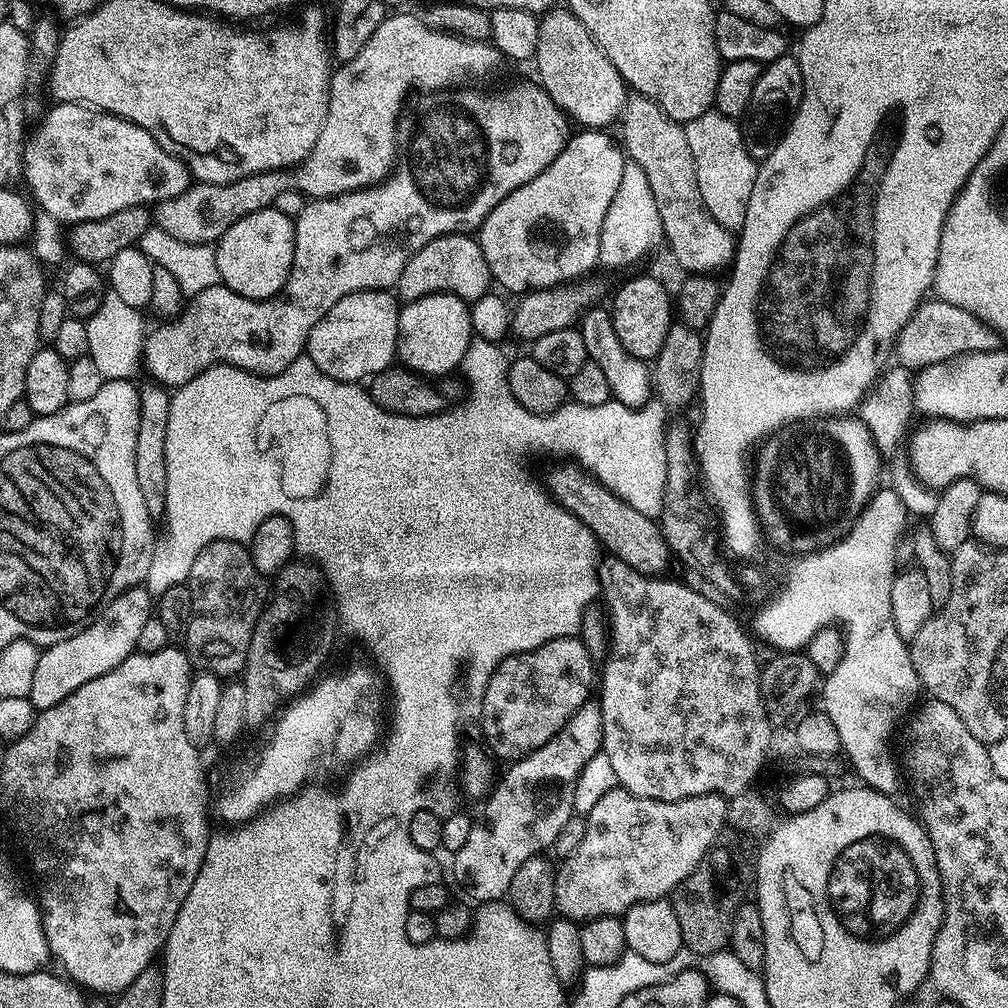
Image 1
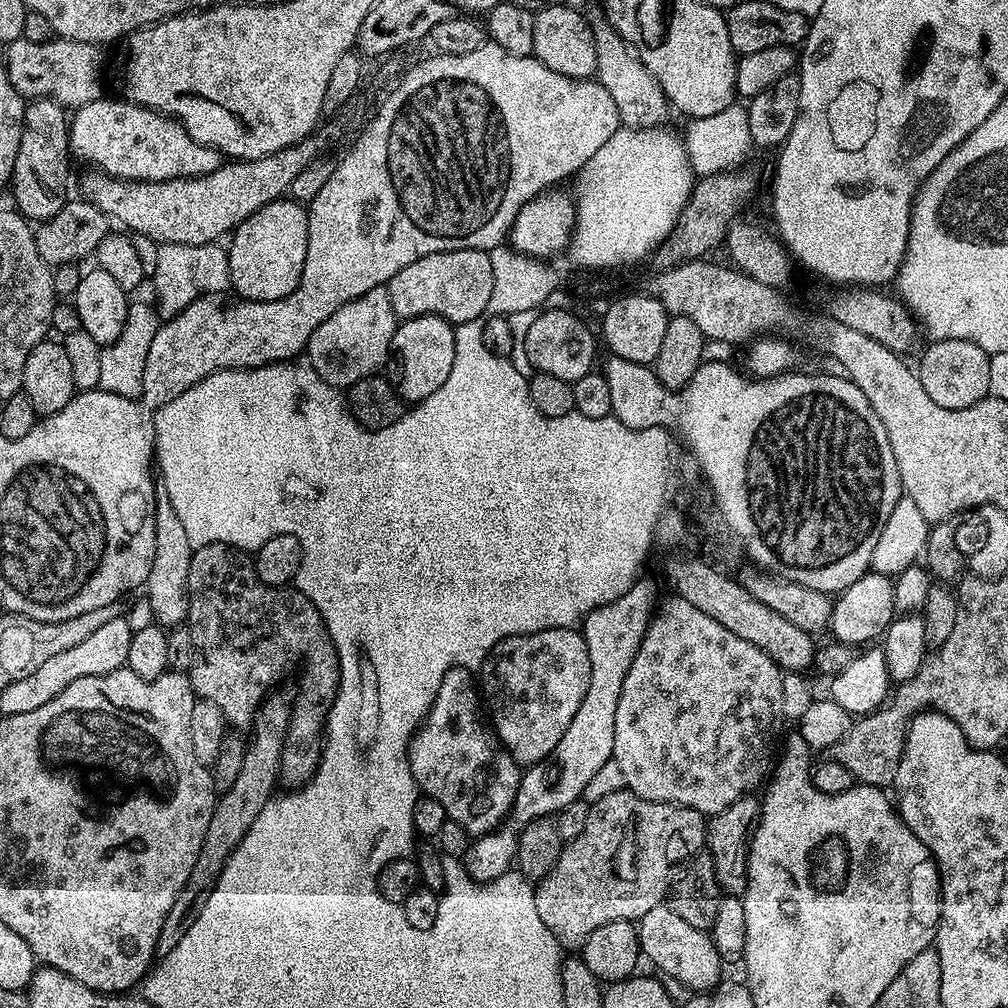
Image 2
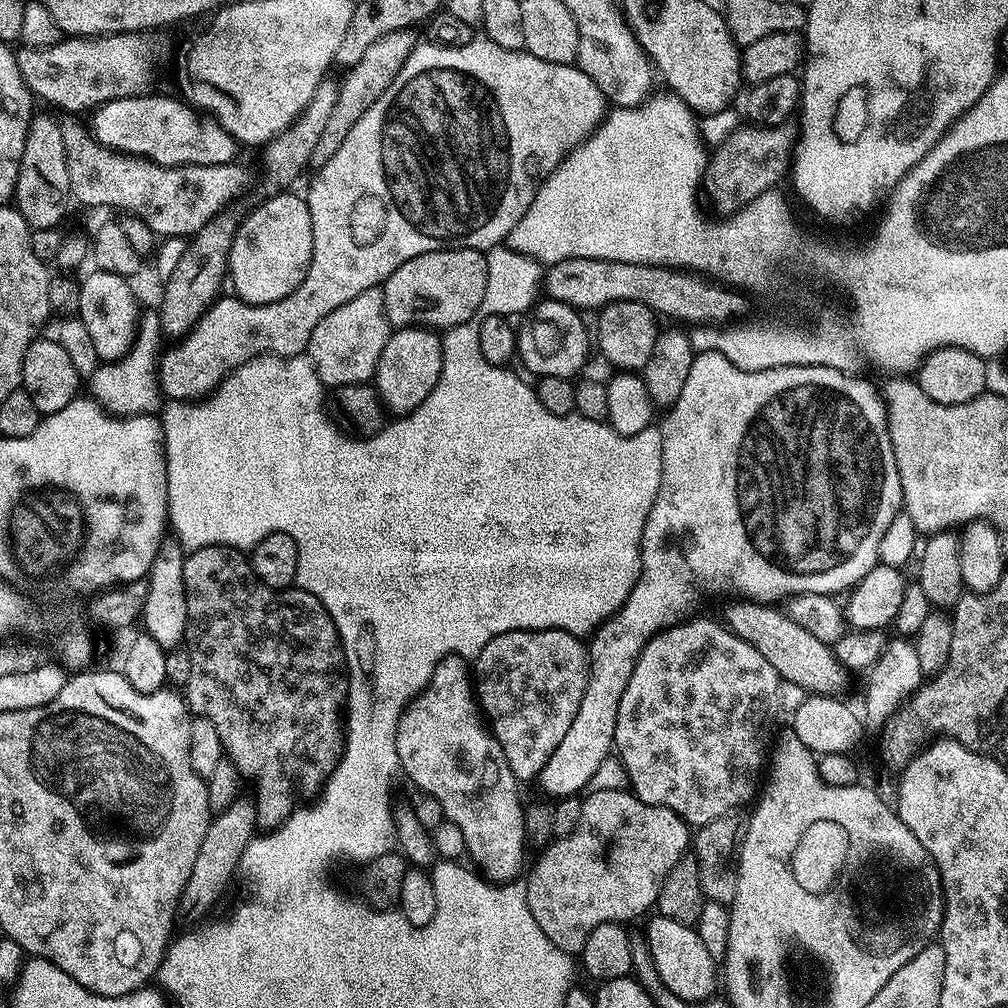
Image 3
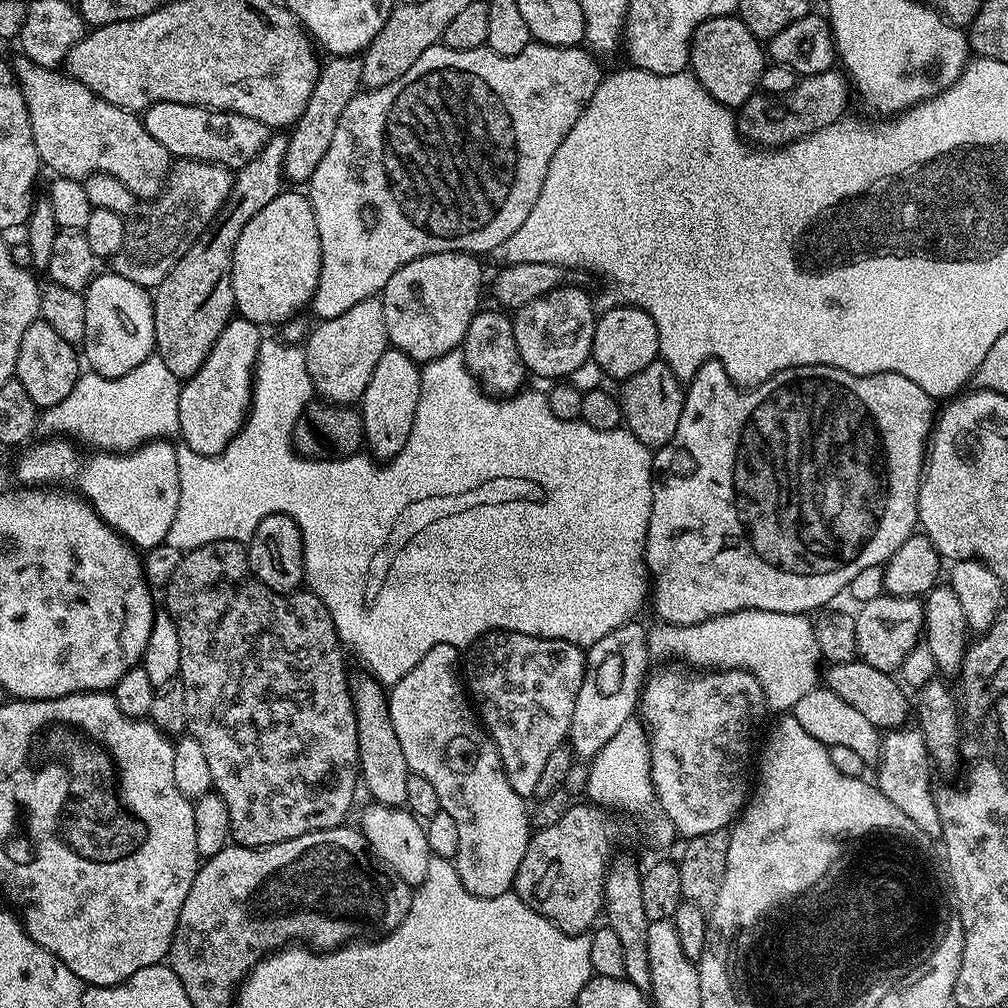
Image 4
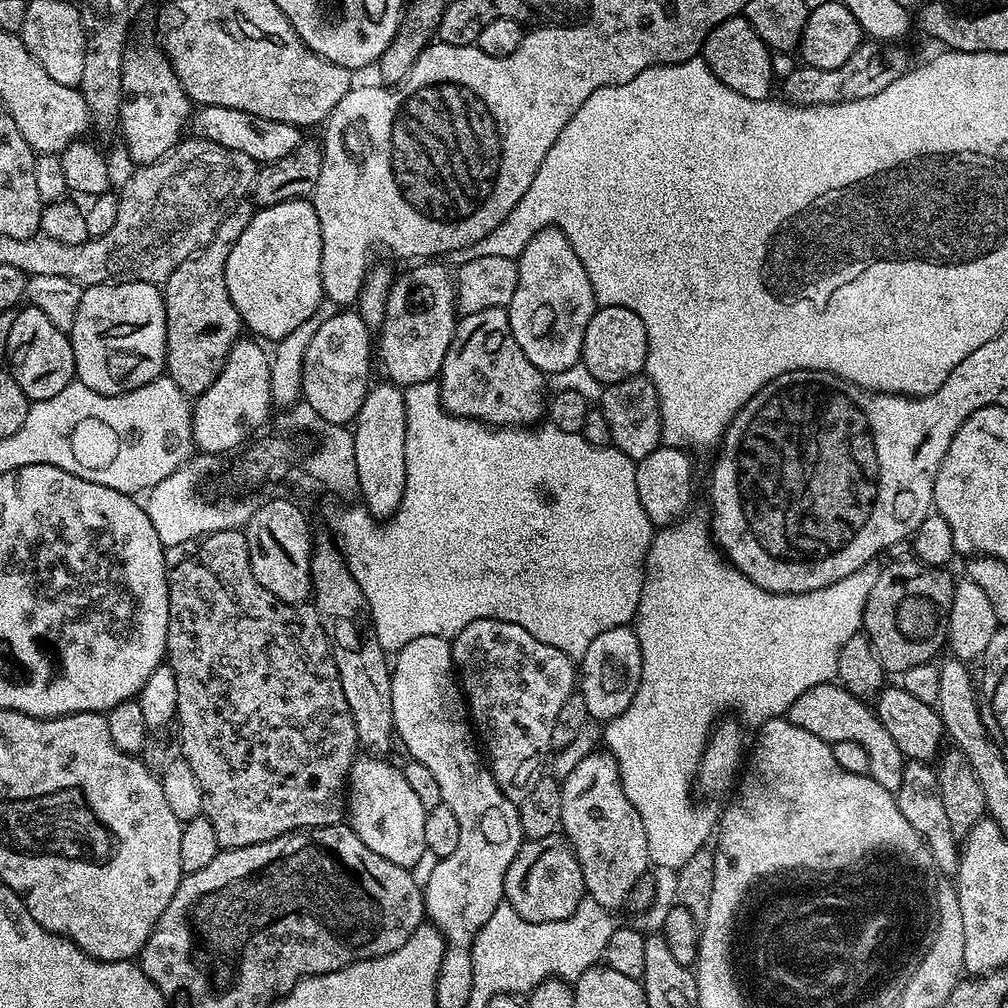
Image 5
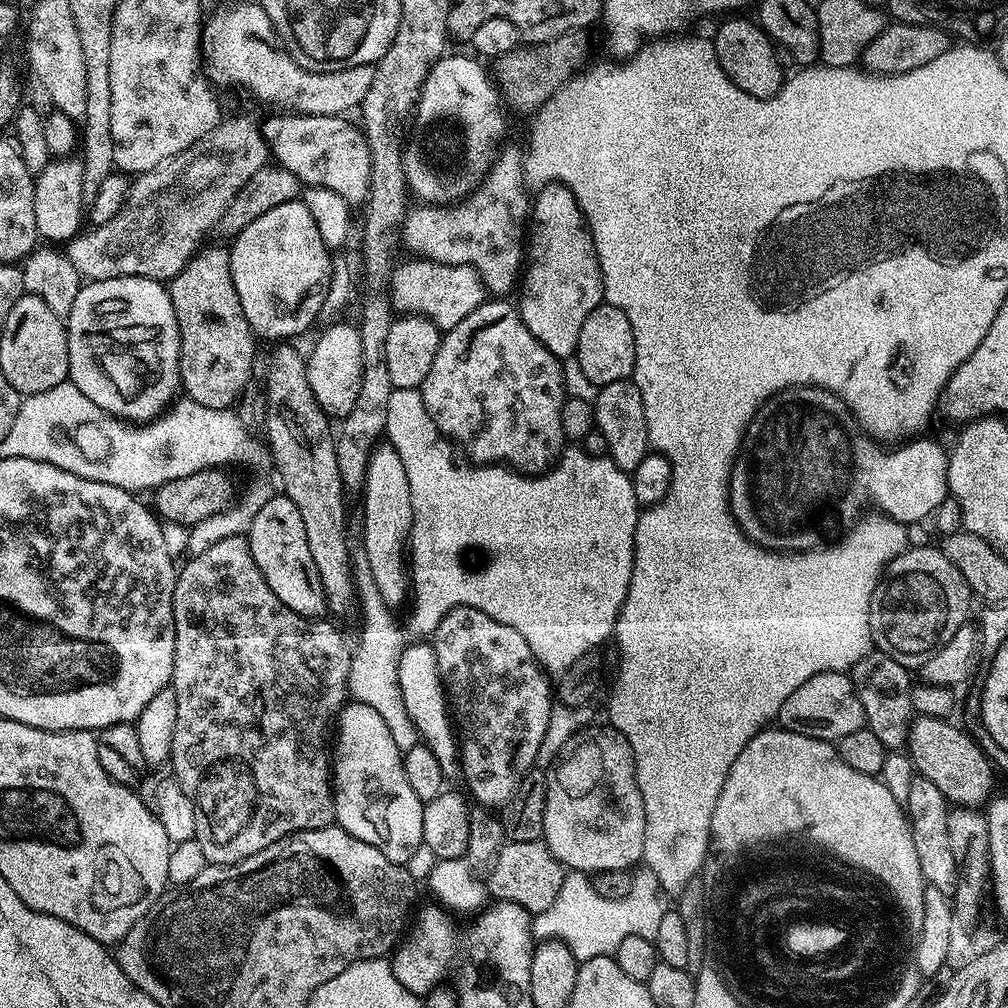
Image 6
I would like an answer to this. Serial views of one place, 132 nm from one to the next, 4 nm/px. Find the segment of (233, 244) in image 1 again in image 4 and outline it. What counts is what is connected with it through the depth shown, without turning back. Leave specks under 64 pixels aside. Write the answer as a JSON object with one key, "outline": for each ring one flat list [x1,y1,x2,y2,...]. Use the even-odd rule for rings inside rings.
{"outline":[[300,190,281,191,238,234,232,255,235,311,257,326,283,325,299,313,296,312,299,308,307,309,311,305,319,277,320,239,312,201]]}

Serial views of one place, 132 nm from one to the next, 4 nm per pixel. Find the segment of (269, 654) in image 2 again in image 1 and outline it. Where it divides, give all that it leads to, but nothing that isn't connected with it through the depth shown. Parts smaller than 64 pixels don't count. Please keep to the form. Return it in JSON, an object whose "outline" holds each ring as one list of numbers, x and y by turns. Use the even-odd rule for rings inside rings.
{"outline":[[211,540,201,550,190,566,186,585,192,592,192,616,186,633,186,651,193,669,201,673,212,673,219,678,232,678,243,669,248,661,250,638,260,620,260,613,266,607,266,588,262,585,260,571,254,566,252,553,238,540]]}

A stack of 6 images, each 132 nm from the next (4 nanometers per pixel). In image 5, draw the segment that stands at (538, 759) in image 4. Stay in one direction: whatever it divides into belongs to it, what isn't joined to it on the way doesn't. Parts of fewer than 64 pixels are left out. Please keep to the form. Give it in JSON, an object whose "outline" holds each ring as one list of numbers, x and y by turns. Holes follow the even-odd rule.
{"outline":[[472,620,470,626,451,637,450,643,470,720,482,741,486,763,498,782,500,793,508,800,524,800,534,791,534,786,538,786,542,775,540,767,544,759,545,764,549,759,555,719,566,698,574,695,578,684,577,665,573,657,562,654,562,650,534,638,530,630,522,630,522,626,505,620]]}

